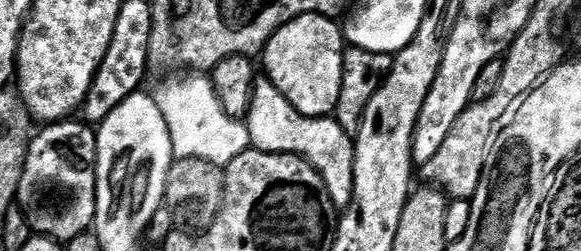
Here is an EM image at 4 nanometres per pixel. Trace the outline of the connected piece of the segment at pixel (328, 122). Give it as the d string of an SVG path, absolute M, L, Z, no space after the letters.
M256 79L251 84L246 124L248 140L262 153L293 153L303 157L320 173L326 183L333 206L346 207L352 201L354 187L353 134L346 132L331 116L307 117L298 112L267 79Z

